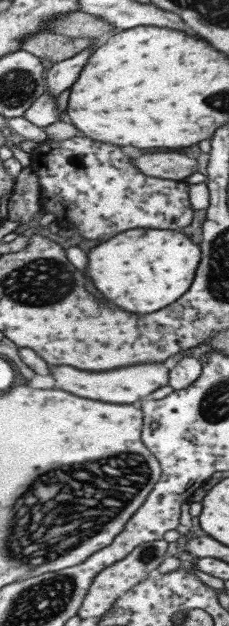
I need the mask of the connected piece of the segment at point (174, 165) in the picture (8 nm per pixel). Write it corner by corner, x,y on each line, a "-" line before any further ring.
142,154
132,160
132,164
146,176
157,176
166,180
182,180
189,174
196,172
196,159
186,158
184,154

